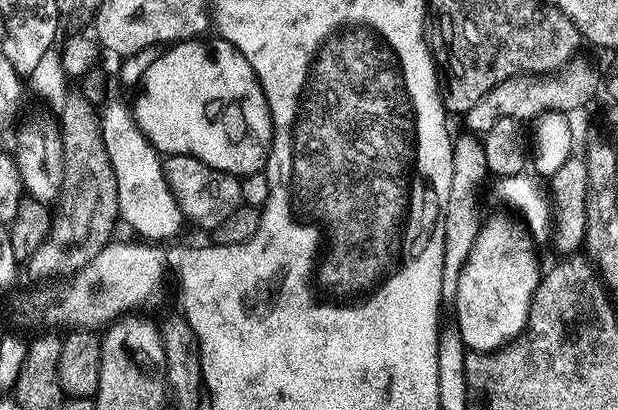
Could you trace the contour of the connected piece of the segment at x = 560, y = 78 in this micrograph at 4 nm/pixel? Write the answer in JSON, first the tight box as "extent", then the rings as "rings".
{"extent":[463,55,597,135],"rings":[[[578,55],[561,66],[552,79],[545,75],[522,75],[499,83],[494,89],[487,91],[487,95],[483,95],[483,99],[479,99],[479,103],[475,103],[471,111],[463,114],[463,121],[469,128],[466,130],[473,135],[484,135],[497,120],[504,117],[514,117],[517,121],[529,123],[545,112],[572,114],[572,109],[587,104],[597,91],[597,73],[583,57]]]}

